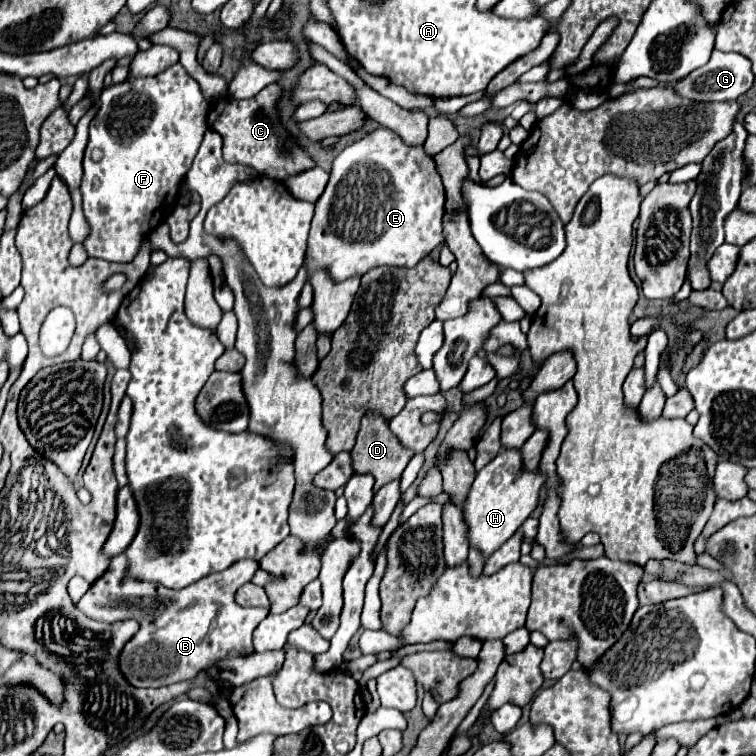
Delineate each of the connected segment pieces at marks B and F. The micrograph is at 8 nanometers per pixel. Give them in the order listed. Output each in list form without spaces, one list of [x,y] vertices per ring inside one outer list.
[[[119,554],[111,560],[109,570],[97,582],[91,584],[91,588],[85,592],[85,596],[77,602],[77,608],[81,612],[85,612],[87,616],[91,616],[93,620],[127,620],[127,618],[141,620],[139,634],[135,634],[125,644],[123,654],[119,658],[121,666],[123,666],[121,674],[135,688],[161,688],[161,686],[169,686],[175,682],[193,680],[197,676],[197,672],[201,672],[203,668],[209,668],[209,664],[215,664],[221,658],[253,654],[251,634],[257,628],[257,624],[268,615],[268,611],[259,607],[241,608],[235,604],[233,596],[235,596],[237,588],[241,588],[243,584],[247,584],[251,580],[251,576],[255,574],[257,568],[259,568],[259,564],[255,560],[243,560],[243,562],[229,566],[223,572],[209,574],[209,576],[197,580],[195,584],[191,584],[183,590],[167,590],[165,586],[161,586],[157,582],[127,578],[127,560],[125,560],[125,554]]]
[[[179,62],[157,76],[127,78],[101,92],[99,112],[89,126],[89,144],[85,148],[81,180],[83,212],[91,226],[91,234],[83,242],[89,256],[119,264],[133,262],[147,234],[177,206],[179,186],[207,130],[207,110],[209,102],[203,98],[199,84]]]

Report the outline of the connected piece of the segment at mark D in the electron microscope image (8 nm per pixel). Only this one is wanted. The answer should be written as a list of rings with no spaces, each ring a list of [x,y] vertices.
[[[367,412],[365,418],[361,420],[361,430],[359,430],[357,442],[351,450],[351,458],[353,458],[353,470],[357,474],[371,472],[375,476],[375,490],[377,490],[383,484],[387,484],[389,480],[395,480],[397,476],[403,474],[407,462],[413,458],[413,450],[403,448],[403,444],[397,440],[397,436],[393,436],[387,420],[379,412]]]

